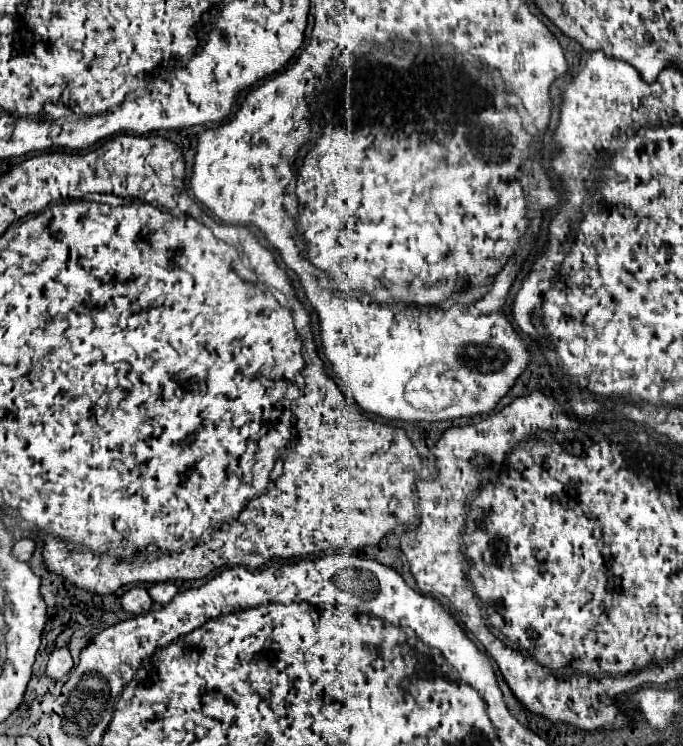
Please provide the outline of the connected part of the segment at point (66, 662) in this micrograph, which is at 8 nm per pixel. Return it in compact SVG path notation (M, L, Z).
M60 647L60 649L54 649L50 653L50 659L48 659L48 669L46 673L54 679L60 679L64 675L68 675L68 671L72 669L72 657L70 657L70 651L68 647Z

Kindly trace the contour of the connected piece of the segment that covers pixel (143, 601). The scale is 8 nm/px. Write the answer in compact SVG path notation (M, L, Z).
M132 587L128 589L124 595L122 595L122 607L134 615L140 615L140 613L146 613L150 611L152 607L152 599L146 591L146 587Z

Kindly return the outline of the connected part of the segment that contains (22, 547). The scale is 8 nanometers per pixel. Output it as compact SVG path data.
M20 539L20 541L16 541L16 545L14 545L14 555L16 555L20 561L30 561L34 549L36 549L36 543L34 543L32 539Z

